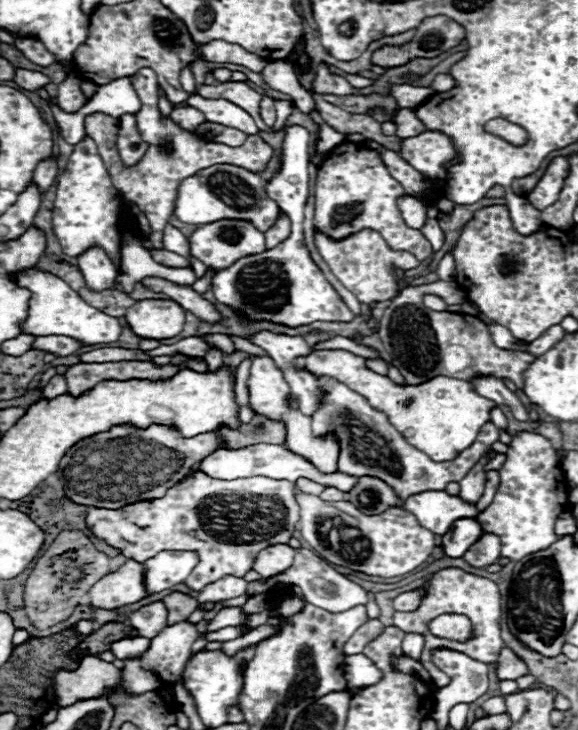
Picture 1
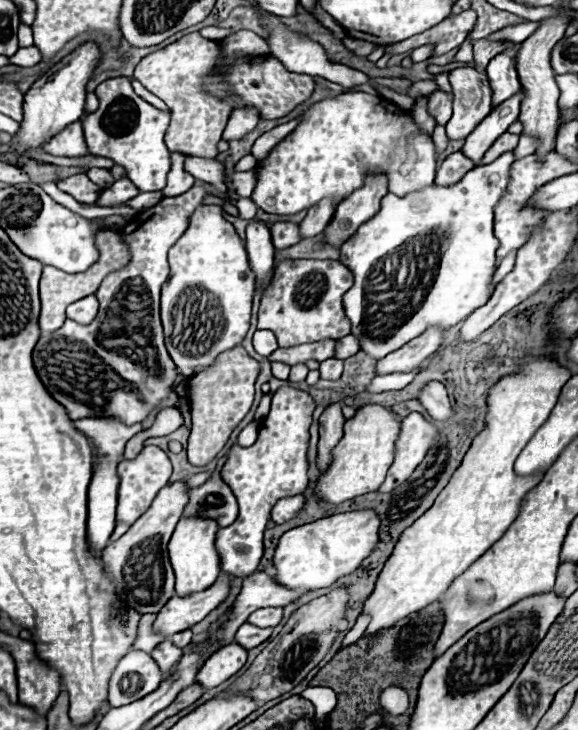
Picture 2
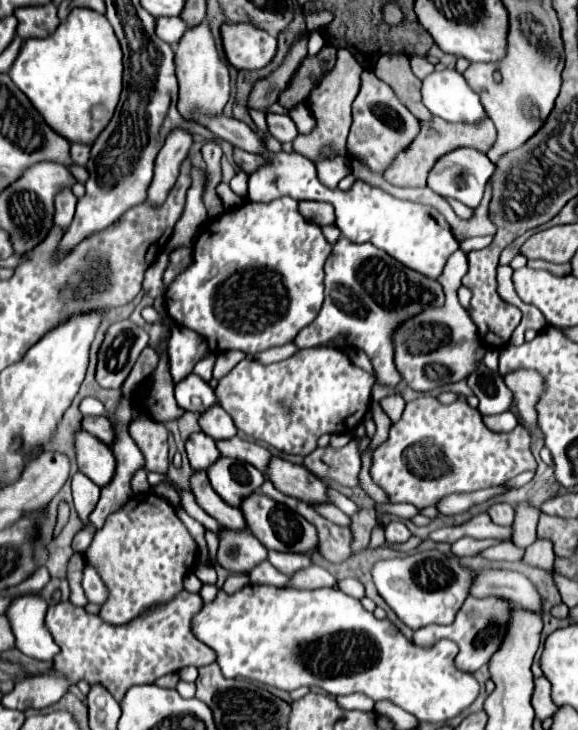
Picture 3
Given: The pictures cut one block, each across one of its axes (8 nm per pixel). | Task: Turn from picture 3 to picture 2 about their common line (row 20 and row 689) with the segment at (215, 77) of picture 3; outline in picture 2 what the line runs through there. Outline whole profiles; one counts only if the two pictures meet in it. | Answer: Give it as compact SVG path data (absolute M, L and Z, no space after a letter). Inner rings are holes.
M238 644L224 646L222 650L218 650L218 654L212 654L198 670L196 684L200 684L204 690L222 684L246 664L246 654L248 652Z

